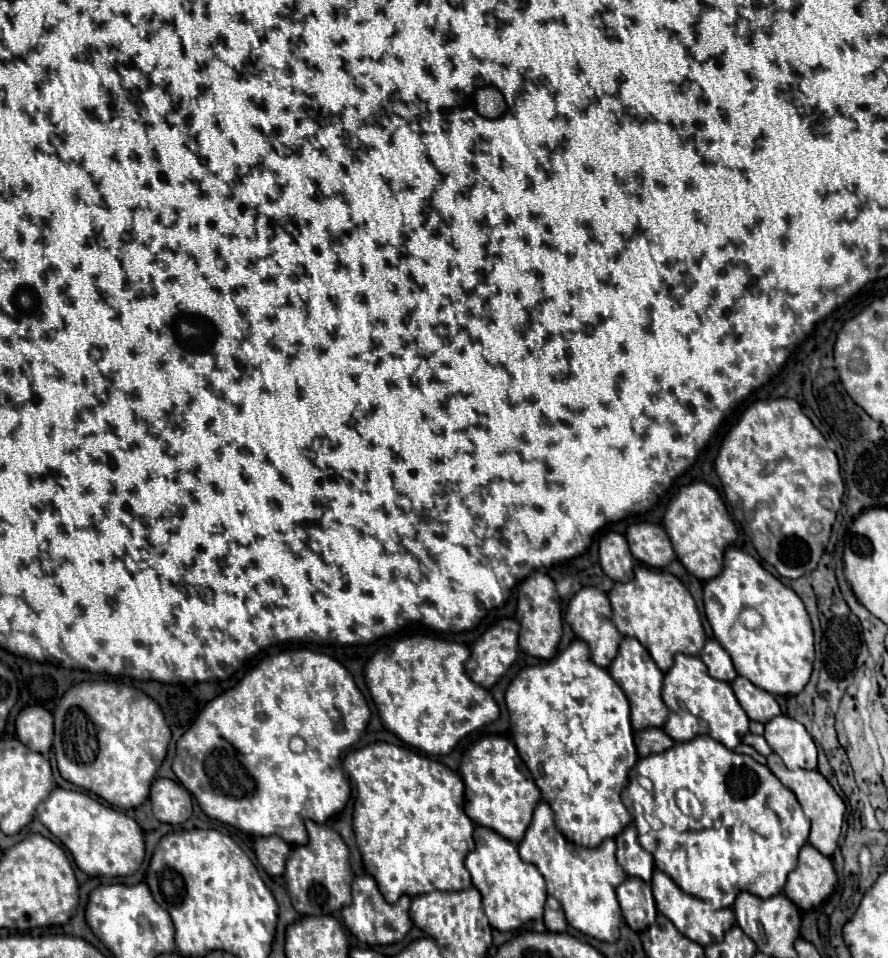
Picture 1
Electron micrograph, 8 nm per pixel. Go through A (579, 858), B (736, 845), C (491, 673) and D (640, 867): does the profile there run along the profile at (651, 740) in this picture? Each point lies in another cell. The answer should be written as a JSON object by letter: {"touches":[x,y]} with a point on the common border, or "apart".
{"A":"apart","B":{"touches":[657,753]},"C":"apart","D":"apart"}

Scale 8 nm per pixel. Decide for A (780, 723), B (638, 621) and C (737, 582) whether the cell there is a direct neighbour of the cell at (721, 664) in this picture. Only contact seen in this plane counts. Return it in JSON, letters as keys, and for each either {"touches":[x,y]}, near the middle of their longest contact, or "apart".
{"A":"apart","B":{"touches":[702,647]},"C":{"touches":[728,654]}}

